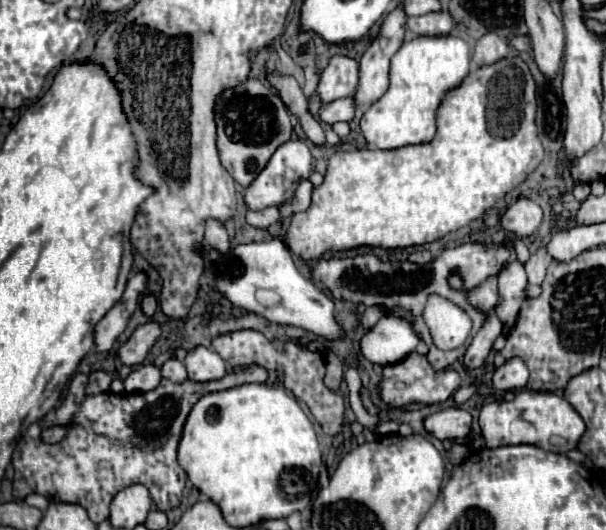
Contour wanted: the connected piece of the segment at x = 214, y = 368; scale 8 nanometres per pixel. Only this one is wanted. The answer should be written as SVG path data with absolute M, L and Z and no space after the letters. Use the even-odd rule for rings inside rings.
M196 347L194 351L190 351L184 359L184 365L192 381L204 383L204 381L222 379L226 375L226 363L214 349L208 347Z

